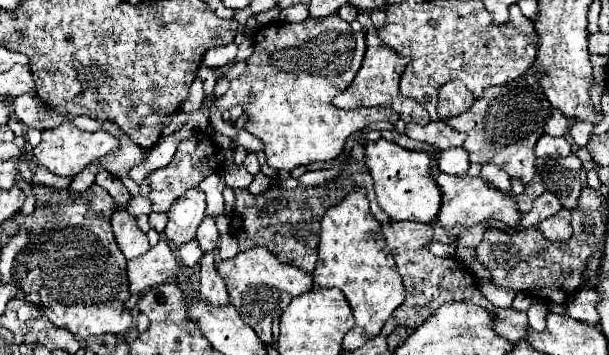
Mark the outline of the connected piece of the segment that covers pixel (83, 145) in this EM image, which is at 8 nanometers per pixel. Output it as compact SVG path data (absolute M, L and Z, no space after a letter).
M64 123L58 129L46 129L42 131L42 141L40 145L36 145L32 149L34 153L34 161L42 167L46 167L48 171L52 171L54 175L60 177L74 177L76 173L80 173L86 165L90 165L92 161L112 153L118 149L118 139L106 131L80 131L78 127L74 127L72 123Z

